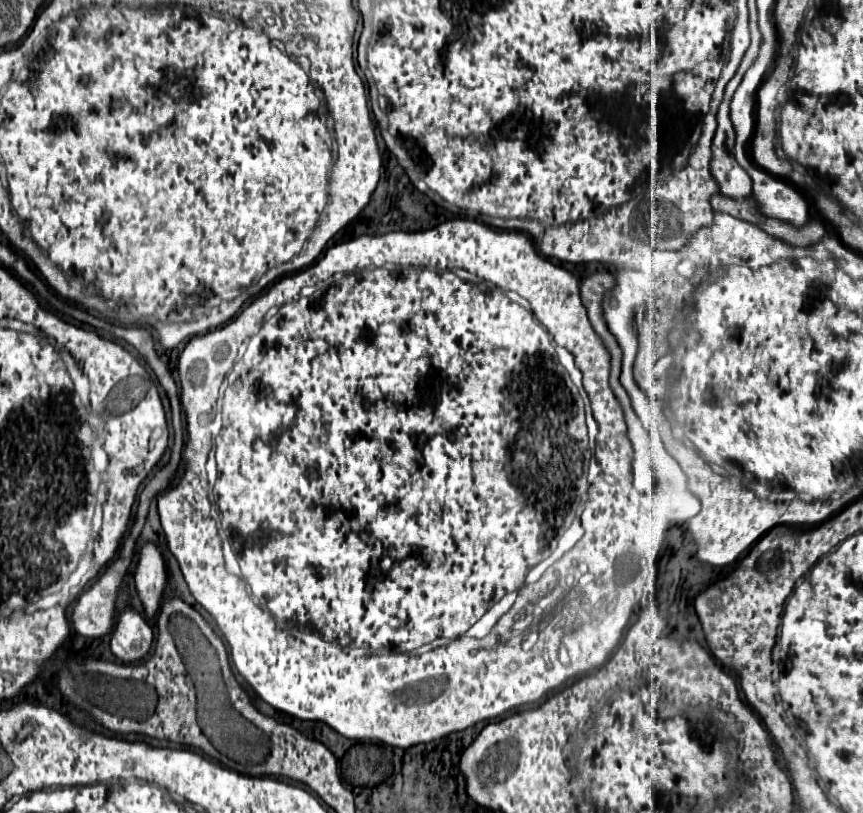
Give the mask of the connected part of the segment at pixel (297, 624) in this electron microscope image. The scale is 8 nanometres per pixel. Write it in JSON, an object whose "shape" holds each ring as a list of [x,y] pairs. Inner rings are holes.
{"shape":[[[452,219],[428,231],[418,233],[394,231],[383,235],[362,235],[337,244],[327,249],[324,257],[314,266],[277,281],[267,293],[263,292],[233,320],[222,329],[192,339],[178,359],[178,377],[182,385],[180,401],[186,413],[186,431],[188,431],[188,439],[182,451],[184,471],[178,477],[176,485],[174,487],[170,485],[156,499],[168,547],[180,563],[190,593],[212,615],[213,628],[224,639],[238,673],[252,685],[252,689],[266,703],[298,719],[324,721],[326,725],[330,725],[334,731],[338,731],[342,737],[348,739],[363,743],[382,741],[392,747],[408,749],[412,745],[438,739],[444,733],[464,731],[480,721],[494,719],[522,705],[524,707],[536,705],[544,701],[548,695],[564,689],[572,681],[582,679],[584,675],[606,663],[608,655],[618,645],[622,629],[626,627],[634,611],[630,609],[632,599],[628,587],[624,599],[624,589],[616,591],[612,587],[610,591],[608,587],[582,587],[582,591],[578,591],[578,587],[574,585],[572,589],[568,589],[568,593],[562,595],[566,597],[570,595],[574,597],[574,593],[580,595],[574,599],[566,599],[562,607],[556,607],[554,613],[546,617],[546,623],[540,629],[540,637],[530,651],[522,651],[522,647],[518,645],[514,647],[502,645],[500,635],[502,629],[508,631],[508,617],[502,619],[494,629],[492,627],[503,614],[506,614],[504,599],[490,608],[492,599],[498,601],[506,593],[520,589],[524,585],[524,577],[528,571],[530,572],[525,579],[525,585],[534,583],[534,565],[538,565],[544,559],[546,551],[546,531],[556,529],[558,521],[566,519],[567,530],[570,523],[573,524],[582,513],[582,527],[632,527],[632,551],[634,547],[638,547],[638,543],[634,543],[634,539],[638,539],[638,523],[646,523],[644,519],[624,519],[628,517],[628,513],[616,509],[614,503],[612,507],[608,505],[606,509],[604,495],[588,497],[587,492],[584,501],[580,499],[580,495],[586,491],[586,485],[582,483],[584,475],[588,473],[586,459],[590,461],[592,457],[588,449],[584,403],[578,395],[576,385],[572,383],[579,382],[581,371],[584,373],[584,389],[590,397],[592,415],[600,429],[596,437],[594,455],[598,465],[602,467],[604,481],[622,487],[630,483],[632,445],[626,437],[624,413],[608,387],[610,355],[586,317],[586,309],[578,295],[576,275],[542,259],[532,241],[524,233],[500,231],[500,229],[496,231],[494,227],[470,219]],[[454,269],[466,269],[468,273],[474,273],[480,279],[490,281],[496,287],[488,283],[464,281],[456,273],[452,273]],[[502,289],[506,291],[510,289],[522,295],[530,303],[534,315],[526,311],[522,305],[510,301],[502,293]]]}

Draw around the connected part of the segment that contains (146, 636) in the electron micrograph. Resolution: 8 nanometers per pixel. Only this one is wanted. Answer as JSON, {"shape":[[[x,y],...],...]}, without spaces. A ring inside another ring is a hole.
{"shape":[[[126,607],[116,619],[110,649],[120,661],[134,663],[150,651],[152,637],[152,627],[146,619],[132,607]]]}

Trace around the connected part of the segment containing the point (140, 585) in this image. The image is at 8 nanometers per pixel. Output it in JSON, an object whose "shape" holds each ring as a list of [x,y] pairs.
{"shape":[[[146,541],[140,547],[140,557],[138,557],[138,565],[134,571],[134,581],[136,581],[138,595],[144,603],[146,615],[152,617],[158,611],[162,591],[166,585],[164,559],[152,541]]]}

